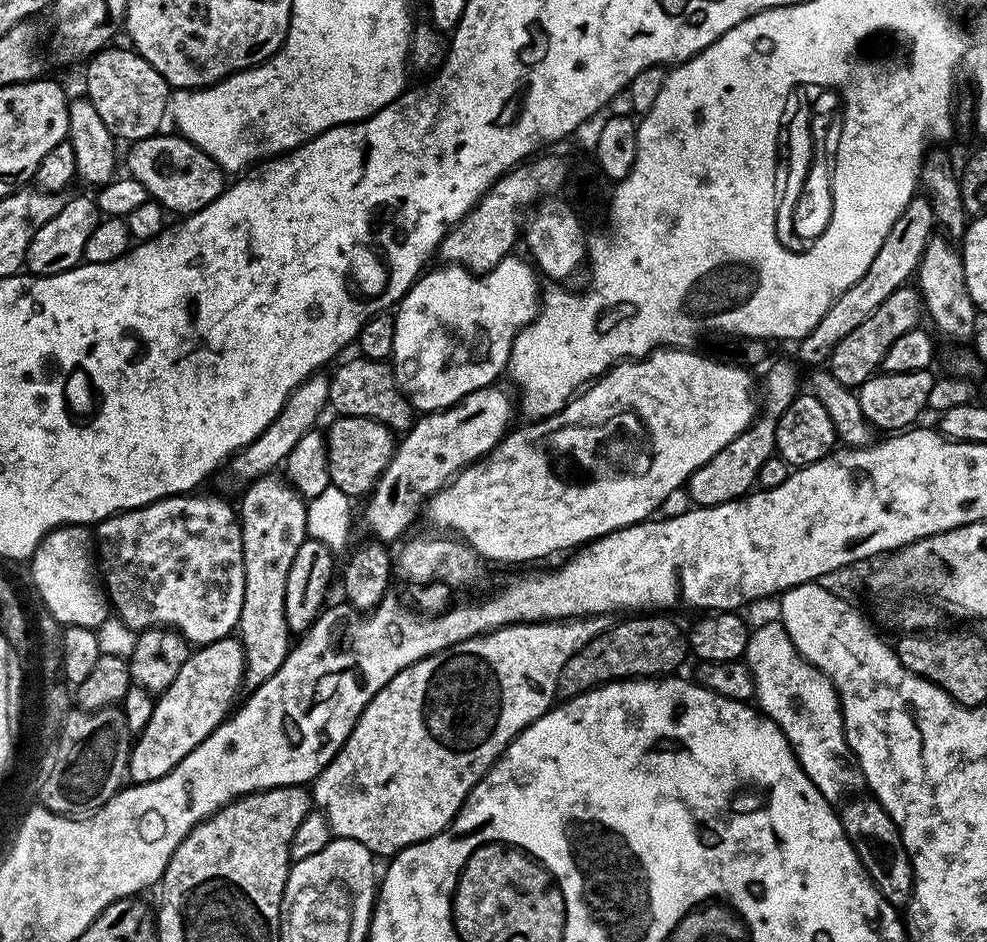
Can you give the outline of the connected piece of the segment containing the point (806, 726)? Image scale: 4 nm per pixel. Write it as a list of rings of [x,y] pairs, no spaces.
[[[772,618],[769,624],[760,624],[749,631],[742,659],[748,665],[756,683],[754,700],[759,711],[769,716],[780,727],[796,754],[797,762],[808,775],[808,780],[814,782],[814,786],[818,786],[818,790],[827,800],[833,802],[839,801],[845,794],[855,793],[857,791],[855,788],[864,784],[864,775],[856,764],[856,755],[852,753],[846,742],[840,696],[836,692],[836,687],[830,682],[830,678],[826,678],[826,674],[822,674],[813,664],[800,657],[794,642],[790,642],[790,634],[786,634],[784,625],[776,618]]]

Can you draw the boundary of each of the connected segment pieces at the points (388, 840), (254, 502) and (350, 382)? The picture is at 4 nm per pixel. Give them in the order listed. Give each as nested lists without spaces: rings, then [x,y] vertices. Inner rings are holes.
[[[613,613],[594,614],[593,616],[573,616],[571,620],[545,620],[534,624],[506,624],[502,628],[496,628],[493,632],[488,632],[484,636],[475,636],[466,642],[458,642],[454,646],[442,649],[438,654],[422,658],[418,663],[412,664],[406,670],[399,672],[378,694],[374,694],[372,701],[362,710],[350,738],[338,750],[338,754],[326,765],[321,772],[316,775],[315,780],[310,785],[310,795],[313,805],[323,812],[328,820],[328,826],[333,837],[342,840],[353,840],[362,842],[377,857],[391,858],[404,848],[409,848],[412,844],[417,844],[423,840],[428,840],[432,836],[444,831],[451,824],[452,819],[459,814],[464,807],[464,800],[474,790],[476,783],[481,780],[497,760],[503,756],[508,749],[508,744],[526,726],[530,726],[542,714],[546,714],[548,709],[553,707],[557,699],[558,678],[562,674],[562,666],[582,650],[598,634],[610,630],[617,624],[618,620]]]
[[[283,475],[262,476],[245,488],[248,489],[238,503],[242,562],[246,574],[238,639],[244,648],[243,687],[251,690],[266,682],[266,678],[278,674],[278,666],[286,662],[294,643],[294,634],[286,622],[286,578],[290,578],[290,566],[294,554],[298,554],[298,546],[302,546],[309,535],[305,497]]]
[[[355,358],[348,360],[336,373],[331,373],[328,402],[333,413],[342,416],[361,416],[382,422],[393,433],[403,434],[414,423],[414,409],[401,392],[391,363],[382,360]]]

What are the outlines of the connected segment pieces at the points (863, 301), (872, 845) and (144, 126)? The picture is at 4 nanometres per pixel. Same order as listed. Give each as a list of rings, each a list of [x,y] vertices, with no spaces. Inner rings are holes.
[[[913,196],[906,210],[898,214],[898,222],[890,226],[890,234],[886,234],[882,246],[878,246],[874,262],[866,266],[866,274],[862,274],[862,278],[854,282],[854,286],[847,288],[832,303],[830,310],[822,314],[822,322],[818,322],[818,326],[814,326],[814,330],[810,330],[810,334],[799,341],[798,348],[806,363],[816,364],[812,366],[827,365],[830,354],[834,352],[834,346],[838,346],[838,342],[842,342],[842,338],[846,338],[846,334],[851,334],[861,322],[866,322],[866,318],[870,318],[870,314],[874,314],[874,310],[878,310],[878,306],[882,306],[882,302],[886,302],[890,294],[905,287],[915,277],[922,250],[926,250],[926,242],[934,234],[935,223],[936,219],[927,196]]]
[[[868,794],[863,795],[843,801],[844,809],[841,807],[838,812],[842,830],[850,846],[854,846],[866,874],[872,879],[872,884],[880,891],[882,898],[886,898],[886,902],[893,904],[896,909],[903,909],[912,896],[912,887],[916,881],[912,873],[912,863],[902,846],[900,831],[894,826],[890,814],[886,814],[879,800]]]
[[[116,47],[102,48],[87,61],[88,73],[84,76],[87,99],[92,101],[94,110],[98,110],[102,122],[106,122],[106,130],[110,130],[117,141],[150,140],[161,131],[164,116],[166,120],[170,108],[170,85],[131,47]]]

